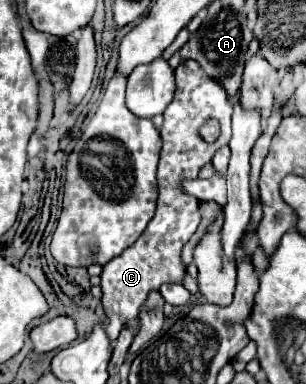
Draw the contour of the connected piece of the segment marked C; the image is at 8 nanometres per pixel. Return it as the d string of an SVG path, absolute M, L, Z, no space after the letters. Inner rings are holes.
M193 60L181 62L181 66L175 68L177 78L177 90L163 112L165 122L161 128L163 138L163 150L157 170L157 186L159 186L159 198L157 198L157 210L145 232L137 238L137 242L123 250L117 258L109 260L103 266L101 272L101 290L103 290L103 308L105 314L113 316L113 306L117 306L119 320L123 326L133 326L133 334L139 332L139 312L145 304L145 298L151 290L159 290L161 284L183 284L185 278L185 266L181 262L181 250L187 244L187 240L195 234L201 214L199 214L199 200L185 194L181 190L183 180L197 178L201 166L211 162L215 152L225 146L231 138L231 112L233 104L227 96L225 86L217 82L215 78L209 78L201 66ZM215 120L221 126L221 136L209 144L199 136L199 130L205 122Z

